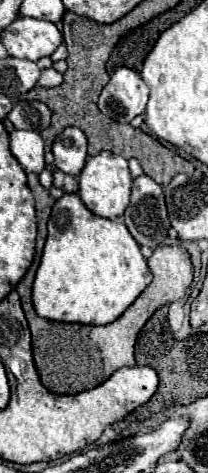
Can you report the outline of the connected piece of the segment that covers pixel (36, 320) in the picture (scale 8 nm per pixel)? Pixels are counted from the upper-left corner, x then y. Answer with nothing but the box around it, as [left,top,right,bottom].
[16,173,192,393]

